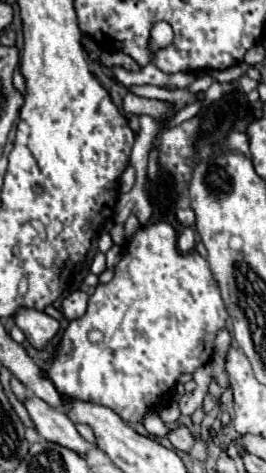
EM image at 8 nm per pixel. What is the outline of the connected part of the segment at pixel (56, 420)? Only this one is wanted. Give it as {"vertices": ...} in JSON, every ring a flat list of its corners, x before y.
{"vertices":[[38,397,24,399,22,403,24,403,26,411,30,413,30,419,32,419,36,431,46,441,52,441,52,443,58,443,62,447,74,449,78,455,86,455,92,449,90,443,82,441,74,423,60,409,52,409,50,405,46,405]]}

